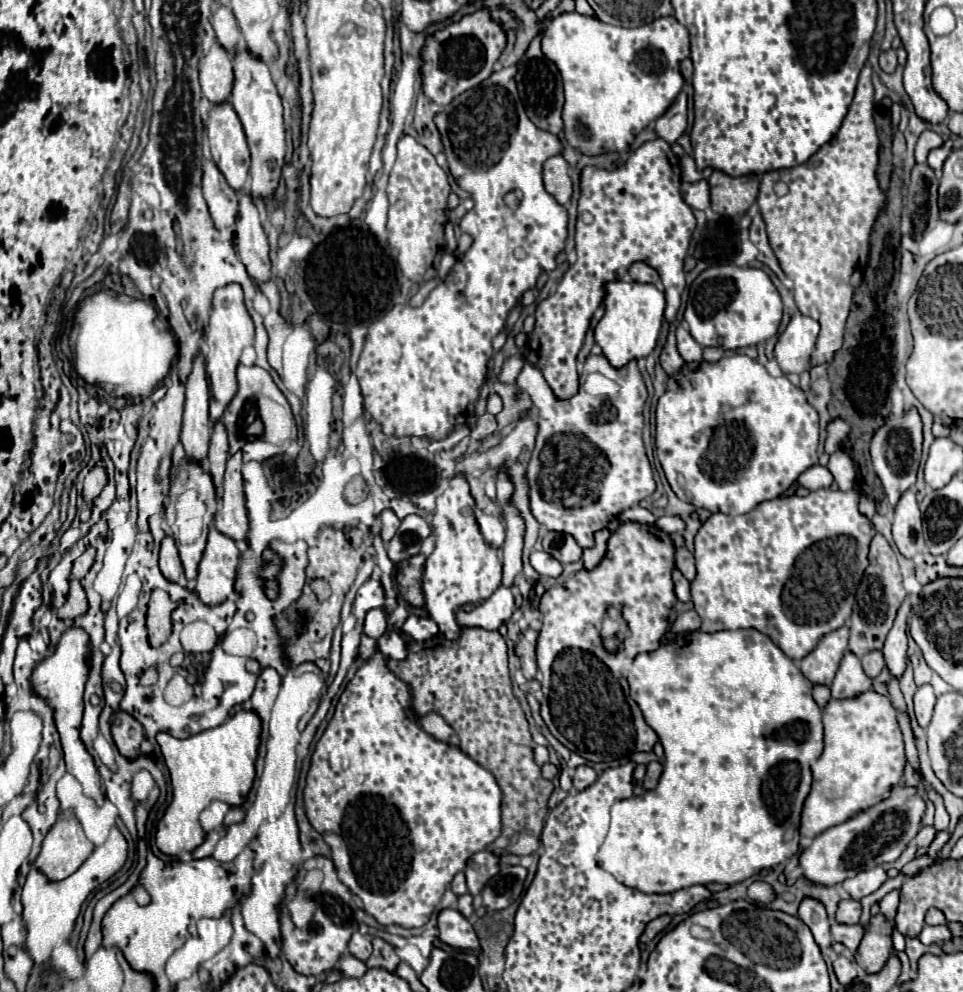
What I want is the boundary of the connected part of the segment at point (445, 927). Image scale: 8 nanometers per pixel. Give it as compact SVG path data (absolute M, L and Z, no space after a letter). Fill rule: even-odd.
M444 908L438 912L438 930L440 940L452 948L462 950L478 950L478 938L472 924L452 908Z

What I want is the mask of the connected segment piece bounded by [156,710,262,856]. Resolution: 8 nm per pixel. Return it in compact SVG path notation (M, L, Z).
M238 710L224 724L188 736L184 740L178 740L166 732L160 732L156 736L174 788L172 804L158 824L156 846L160 852L168 856L194 852L194 848L198 848L206 838L206 832L200 830L200 814L212 800L226 802L234 808L242 806L248 800L250 788L256 778L260 732L260 718L256 718L252 710Z

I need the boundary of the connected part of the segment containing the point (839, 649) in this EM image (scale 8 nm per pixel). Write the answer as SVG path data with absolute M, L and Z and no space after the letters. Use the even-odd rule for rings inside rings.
M842 626L840 630L826 634L818 642L818 646L806 658L802 658L800 670L812 684L822 684L822 686L832 684L840 660L848 648L848 632L850 632L848 626Z

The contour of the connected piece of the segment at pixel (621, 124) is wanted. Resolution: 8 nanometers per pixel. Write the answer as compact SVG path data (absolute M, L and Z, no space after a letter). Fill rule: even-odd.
M570 12L548 22L542 36L542 52L558 66L562 76L566 96L562 112L566 140L582 154L602 154L604 150L624 152L642 128L666 112L684 86L680 62L690 54L690 40L688 30L674 16L658 18L638 28L620 28L592 16ZM578 124L584 126L586 132L580 132Z

